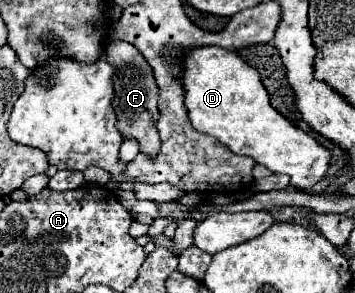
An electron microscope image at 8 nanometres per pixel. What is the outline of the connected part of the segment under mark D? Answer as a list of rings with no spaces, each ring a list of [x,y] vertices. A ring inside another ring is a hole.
[[[216,45],[196,47],[186,51],[182,61],[184,71],[180,83],[184,89],[184,105],[196,131],[216,137],[232,153],[252,157],[272,173],[290,175],[296,189],[304,191],[324,177],[332,157],[330,151],[270,105],[258,71],[244,63],[234,51]]]

